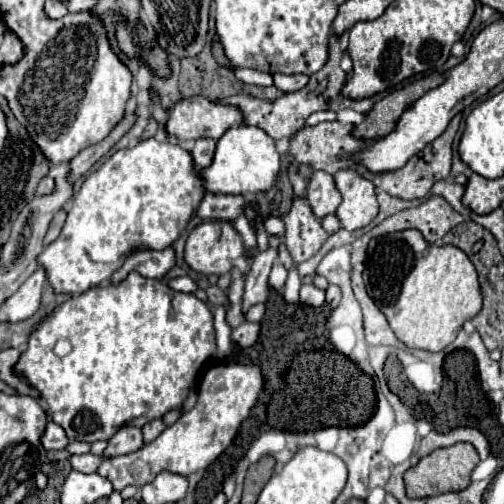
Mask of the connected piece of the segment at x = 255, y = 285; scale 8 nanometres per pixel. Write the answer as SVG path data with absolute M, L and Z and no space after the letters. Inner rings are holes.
M271 236L269 238L269 250L255 254L253 264L249 274L245 276L245 290L243 290L243 298L241 298L241 312L247 314L247 310L259 302L265 302L269 296L269 272L273 262L277 260L277 246L279 246L279 238Z

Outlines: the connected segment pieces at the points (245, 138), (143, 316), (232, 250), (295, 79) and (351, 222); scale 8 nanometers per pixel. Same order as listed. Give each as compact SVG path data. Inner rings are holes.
M231 126L217 142L215 158L209 168L201 170L205 178L205 188L213 194L243 194L251 196L269 190L279 174L281 156L277 152L275 140L257 126Z
M131 272L127 276L127 280L123 280L119 286L101 286L101 288L91 288L87 292L83 292L77 298L67 300L65 304L61 304L47 320L43 320L39 324L39 328L29 336L29 346L27 350L21 354L15 370L41 392L41 400L49 402L47 406L47 414L53 418L53 422L57 422L59 426L63 426L63 430L69 434L71 440L79 440L79 442L97 442L97 440L109 440L121 426L137 426L143 428L147 422L151 422L153 418L161 418L165 412L181 408L181 404L185 402L189 388L193 388L197 374L201 370L201 366L215 356L215 330L213 330L213 312L209 310L209 306L199 300L195 294L183 294L183 292L175 292L163 282L163 280L149 280L143 278L137 272ZM65 344L71 344L71 352L67 356L57 356L55 350L65 350Z
M203 222L199 224L187 238L185 244L185 262L189 264L191 270L199 272L199 274L225 274L231 270L231 262L235 258L243 256L243 240L239 236L239 232L231 226L231 222Z
M275 74L275 86L281 90L281 92L295 92L295 90L301 90L307 82L309 82L309 76L305 74L293 74L293 76L285 76L285 74Z
M339 170L333 176L337 190L341 192L343 200L335 212L345 230L359 230L365 228L379 210L375 186L371 180L363 178L355 170Z

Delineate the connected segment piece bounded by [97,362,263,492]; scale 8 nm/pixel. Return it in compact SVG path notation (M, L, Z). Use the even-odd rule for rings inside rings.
M221 362L209 368L199 386L197 406L191 412L183 414L173 426L165 428L157 440L145 444L141 450L121 458L103 458L97 472L113 484L113 490L121 492L129 484L141 488L153 482L153 478L161 470L171 470L175 474L189 476L197 470L211 466L233 442L243 420L249 418L261 388L263 388L263 374L261 368L255 364Z

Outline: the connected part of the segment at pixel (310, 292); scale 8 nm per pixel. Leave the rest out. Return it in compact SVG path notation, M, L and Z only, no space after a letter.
M301 284L301 302L311 304L311 306L323 306L325 292L315 288L313 284Z

